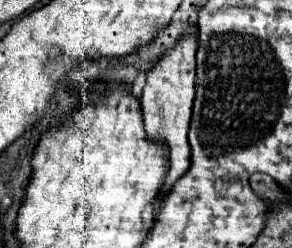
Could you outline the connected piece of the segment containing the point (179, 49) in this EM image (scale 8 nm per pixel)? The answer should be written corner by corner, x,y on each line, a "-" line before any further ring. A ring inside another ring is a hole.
193,36
181,38
165,56
161,56
159,64
147,74
147,84
141,98
143,118
145,118
145,132
149,140
161,142
169,148
169,172
165,176
165,186
159,194
159,202
163,202
165,194
173,188
173,184
191,168
191,148
187,140
189,122
191,122
191,108
195,98
195,52
197,40

